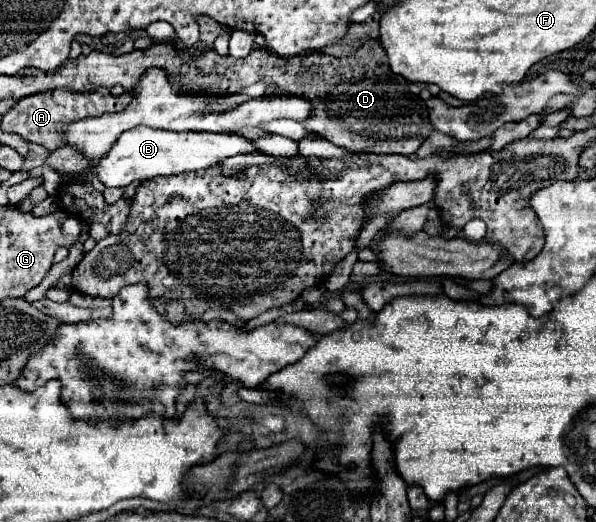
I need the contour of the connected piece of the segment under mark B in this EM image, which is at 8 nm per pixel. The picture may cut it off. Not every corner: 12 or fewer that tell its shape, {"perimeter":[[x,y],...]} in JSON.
{"perimeter":[[135,126],[95,176],[105,186],[205,170],[255,152],[233,134]]}

